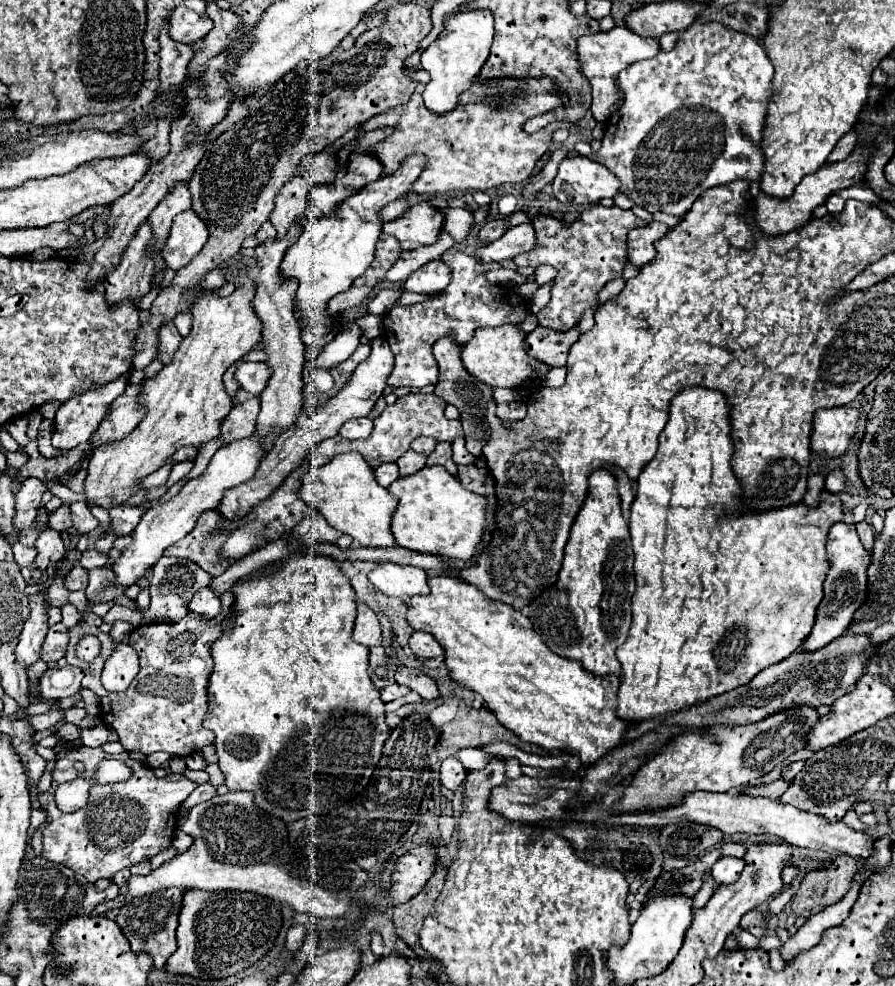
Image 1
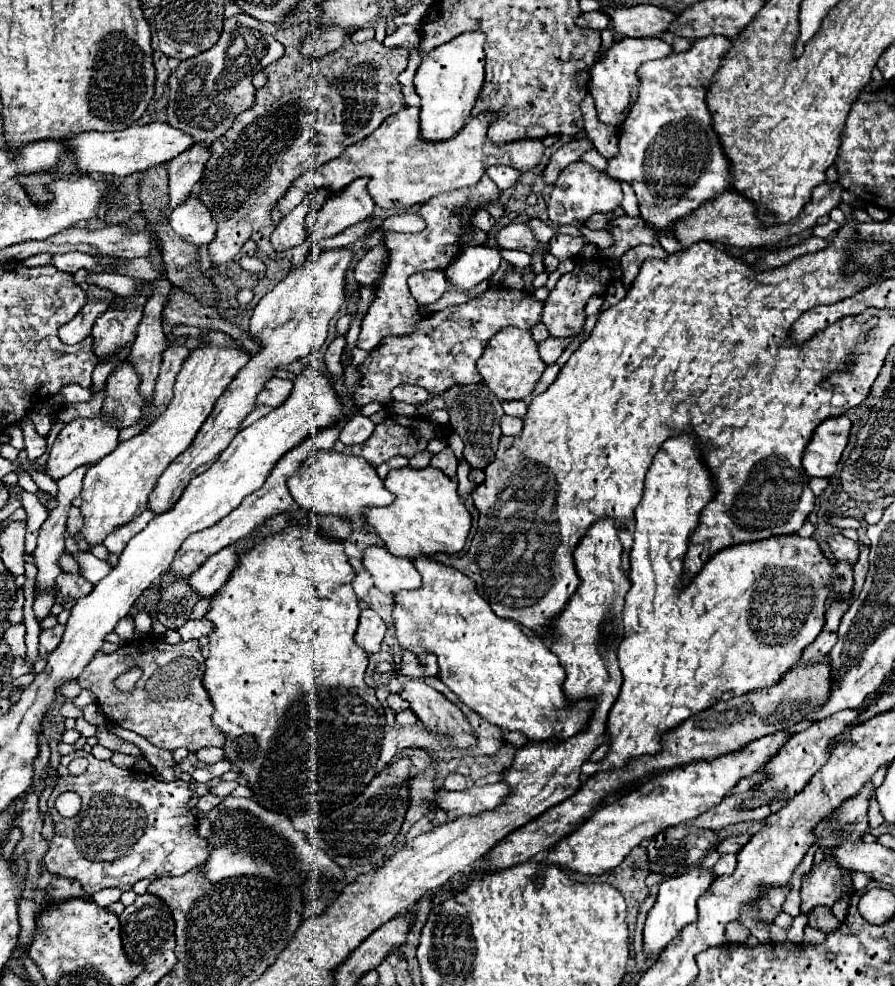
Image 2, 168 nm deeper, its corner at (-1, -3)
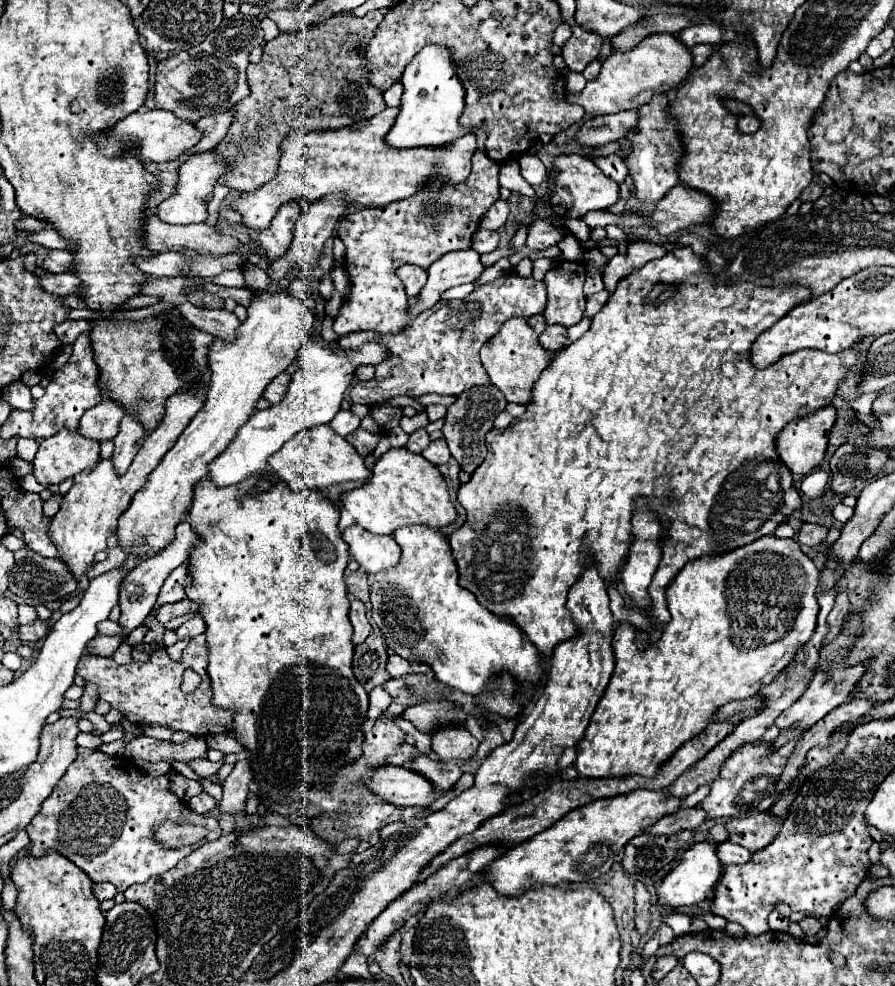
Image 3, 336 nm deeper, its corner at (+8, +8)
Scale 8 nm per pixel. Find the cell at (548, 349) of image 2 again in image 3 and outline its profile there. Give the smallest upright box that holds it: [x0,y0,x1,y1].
[539,326,567,350]

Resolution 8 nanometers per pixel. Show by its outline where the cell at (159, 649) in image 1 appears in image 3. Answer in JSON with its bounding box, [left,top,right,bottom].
[77,636,231,736]

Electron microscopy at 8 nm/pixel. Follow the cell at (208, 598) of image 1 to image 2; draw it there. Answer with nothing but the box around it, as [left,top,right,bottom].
[178,619,212,641]

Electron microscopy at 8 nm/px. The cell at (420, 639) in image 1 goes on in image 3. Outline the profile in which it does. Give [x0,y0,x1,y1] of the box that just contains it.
[387,654,431,678]

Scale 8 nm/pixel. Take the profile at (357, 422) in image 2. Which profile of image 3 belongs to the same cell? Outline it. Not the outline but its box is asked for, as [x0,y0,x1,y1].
[329,410,361,436]

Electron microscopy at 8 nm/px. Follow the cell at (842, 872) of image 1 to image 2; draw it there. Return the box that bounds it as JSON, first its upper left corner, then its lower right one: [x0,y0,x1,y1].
[808,907,840,933]

